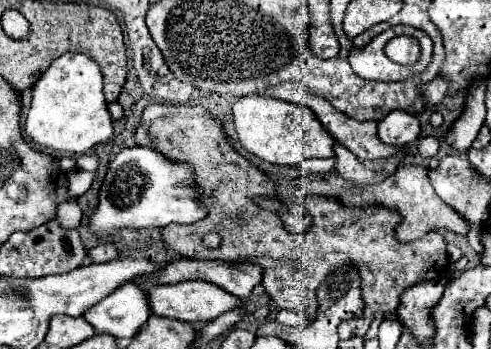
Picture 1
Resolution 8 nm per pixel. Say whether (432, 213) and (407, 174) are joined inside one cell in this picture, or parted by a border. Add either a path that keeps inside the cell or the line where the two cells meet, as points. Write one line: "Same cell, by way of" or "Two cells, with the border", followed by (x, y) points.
Same cell, by way of (419, 193)

